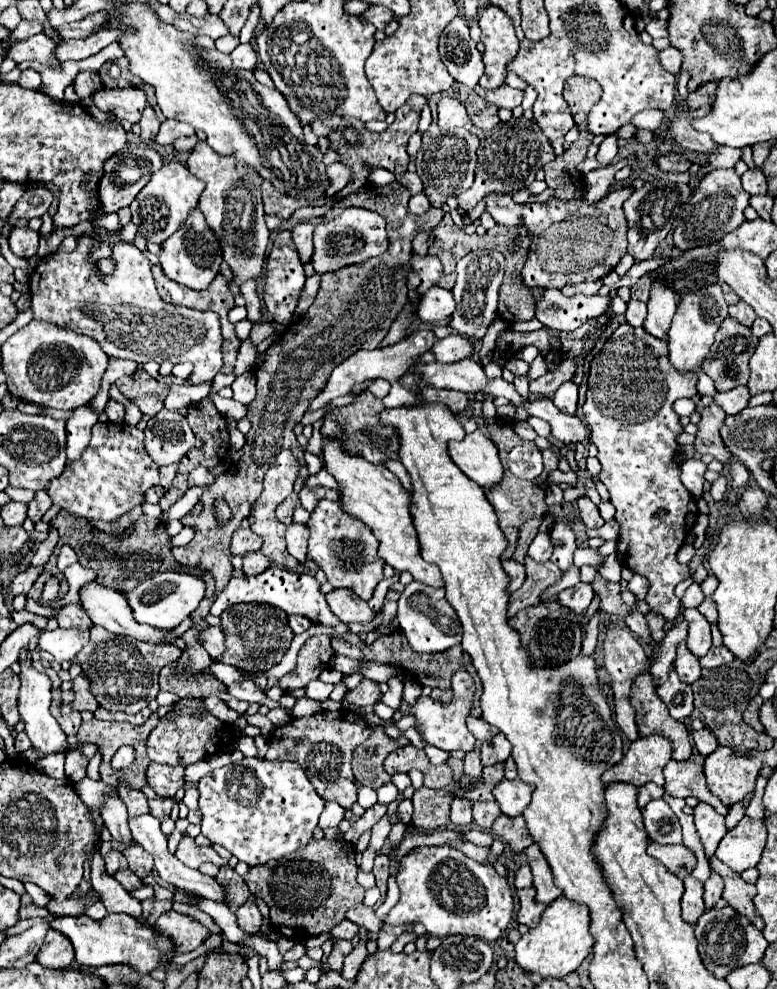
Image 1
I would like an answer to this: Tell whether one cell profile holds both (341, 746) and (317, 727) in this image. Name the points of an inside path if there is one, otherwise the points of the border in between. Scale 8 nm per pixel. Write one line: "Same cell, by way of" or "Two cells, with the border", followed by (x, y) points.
Same cell, by way of (328, 734)

